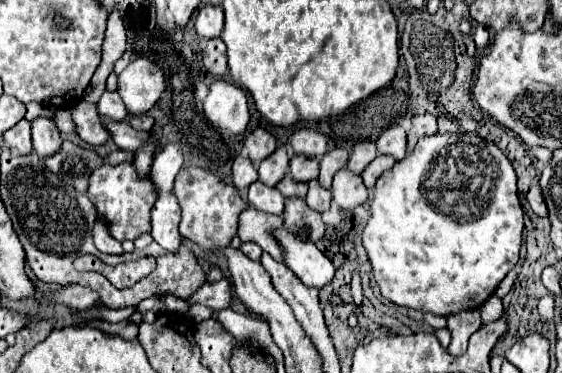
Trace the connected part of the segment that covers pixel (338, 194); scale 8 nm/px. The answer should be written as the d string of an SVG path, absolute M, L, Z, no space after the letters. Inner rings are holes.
M340 169L334 175L332 183L332 195L340 209L352 211L358 205L364 205L368 201L368 189L362 183L362 177L356 173L350 173L348 169Z

